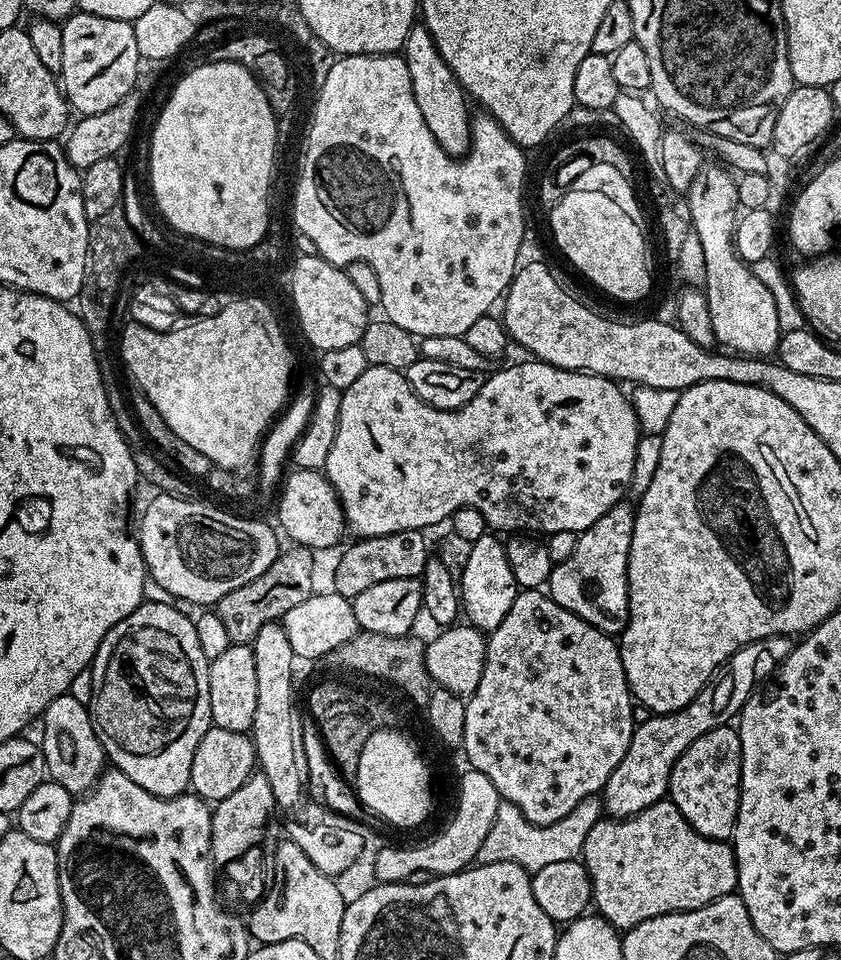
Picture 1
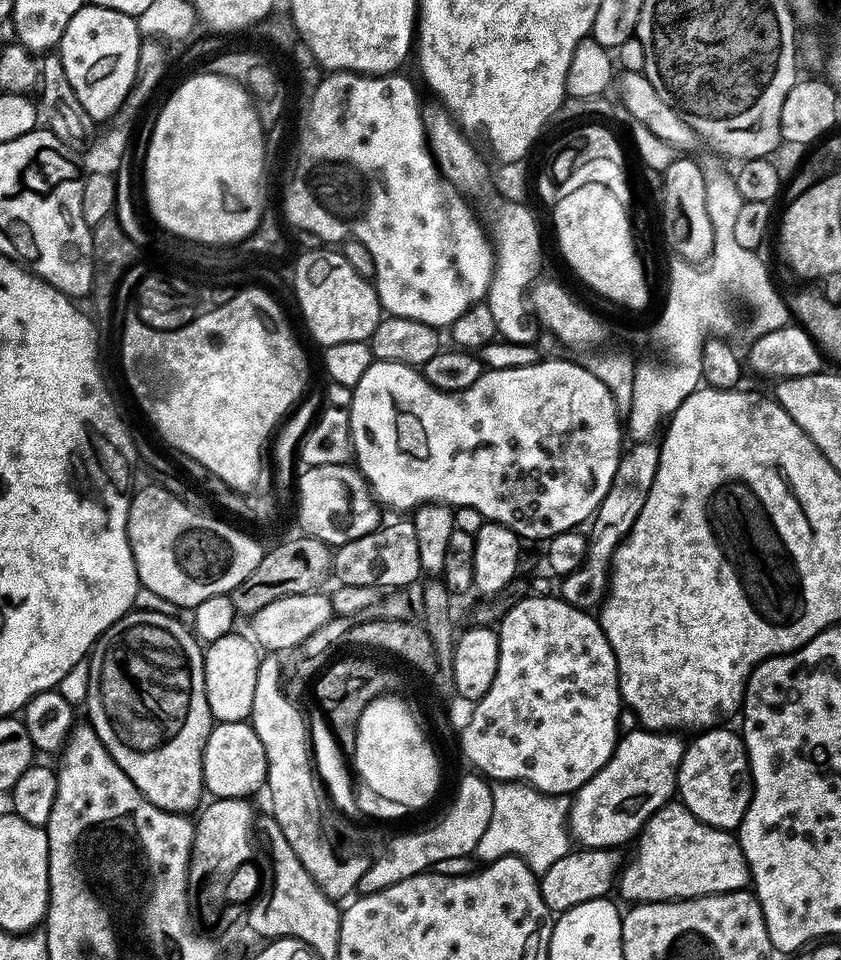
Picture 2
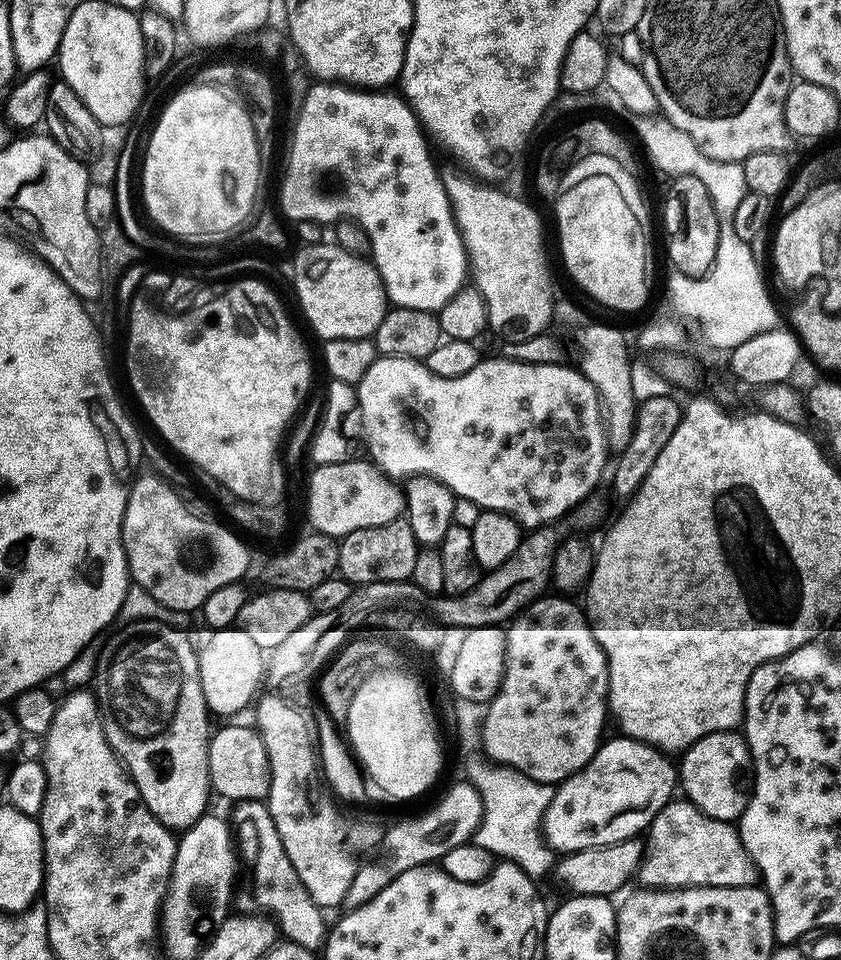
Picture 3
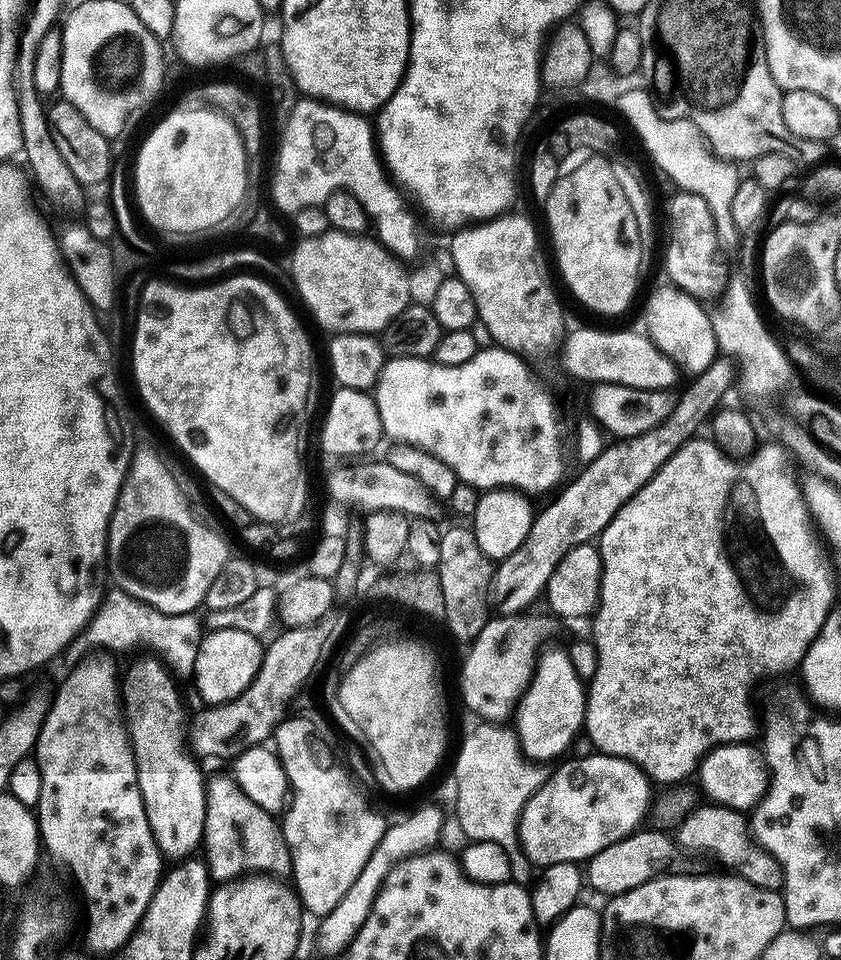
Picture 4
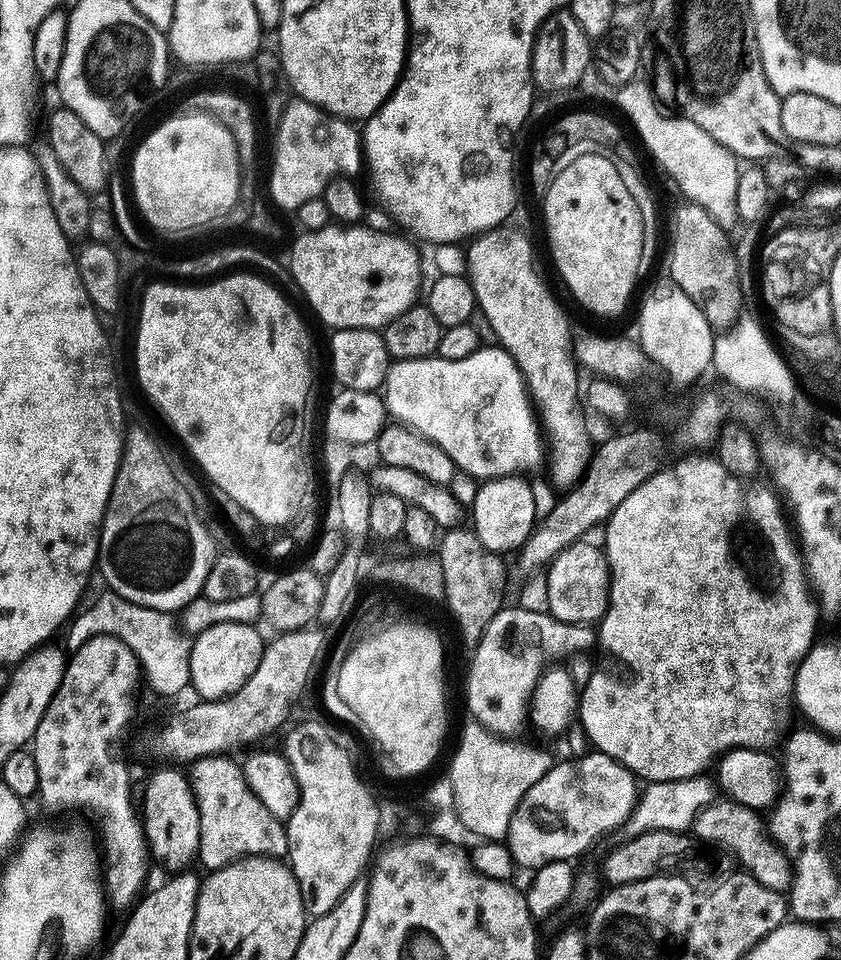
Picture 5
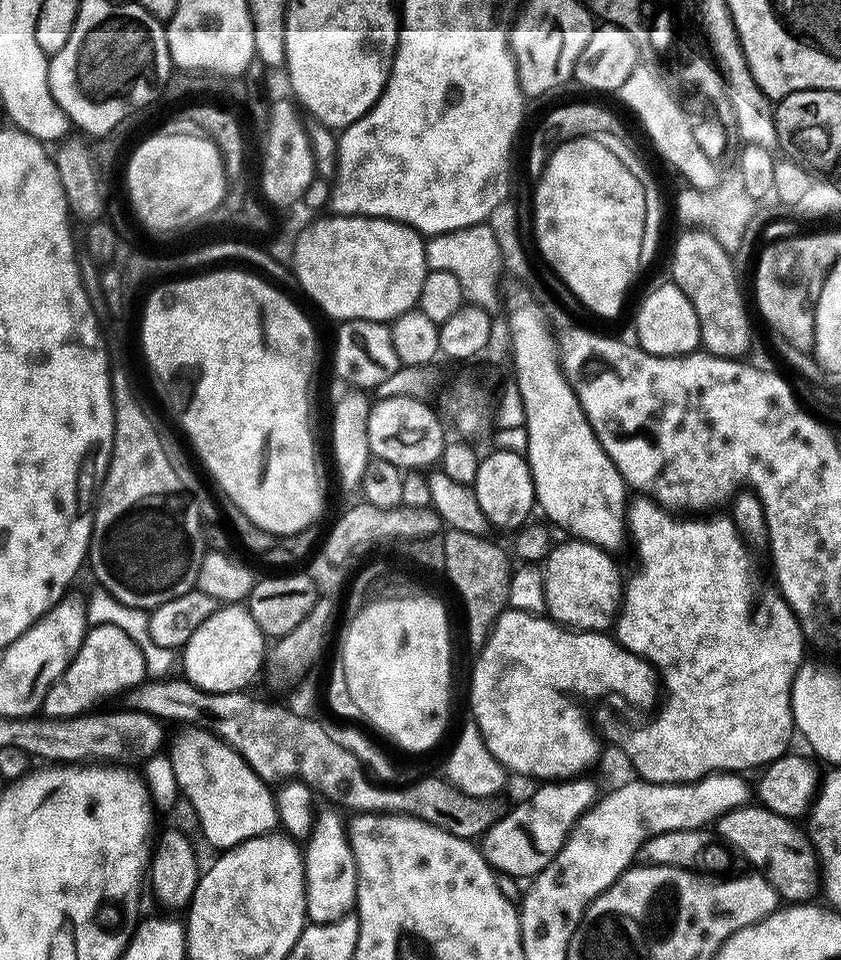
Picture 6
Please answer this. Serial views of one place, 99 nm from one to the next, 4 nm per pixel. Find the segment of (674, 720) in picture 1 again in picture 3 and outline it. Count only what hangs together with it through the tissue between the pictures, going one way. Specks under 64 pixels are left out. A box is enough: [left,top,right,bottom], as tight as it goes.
[542,739,678,854]

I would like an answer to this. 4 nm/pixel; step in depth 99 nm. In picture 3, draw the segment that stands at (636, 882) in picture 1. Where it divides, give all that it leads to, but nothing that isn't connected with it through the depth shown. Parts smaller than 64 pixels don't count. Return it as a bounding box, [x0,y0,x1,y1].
[638,802,757,889]

